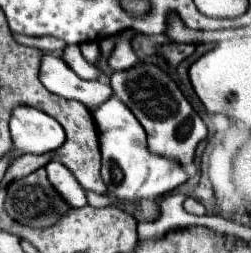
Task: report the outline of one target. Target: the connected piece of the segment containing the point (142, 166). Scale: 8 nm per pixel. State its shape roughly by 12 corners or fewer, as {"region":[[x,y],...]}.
{"region":[[97,110],[101,176],[121,200],[159,198],[189,178],[151,154],[133,112]]}

